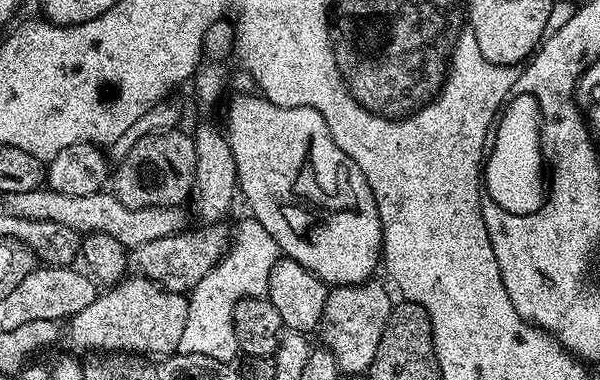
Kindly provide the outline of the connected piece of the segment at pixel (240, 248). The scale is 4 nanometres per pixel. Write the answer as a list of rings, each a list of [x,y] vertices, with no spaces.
[[[245,217],[230,235],[229,251],[220,263],[202,277],[189,294],[186,324],[177,352],[198,353],[216,361],[232,363],[240,353],[233,333],[234,305],[242,299],[263,298],[268,291],[270,269],[280,258],[280,246],[262,229],[257,219]]]

